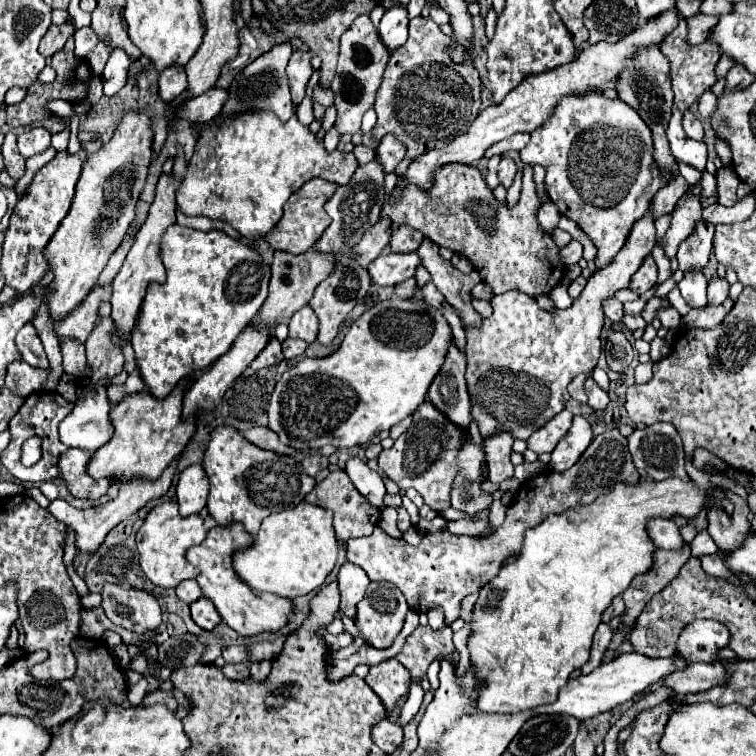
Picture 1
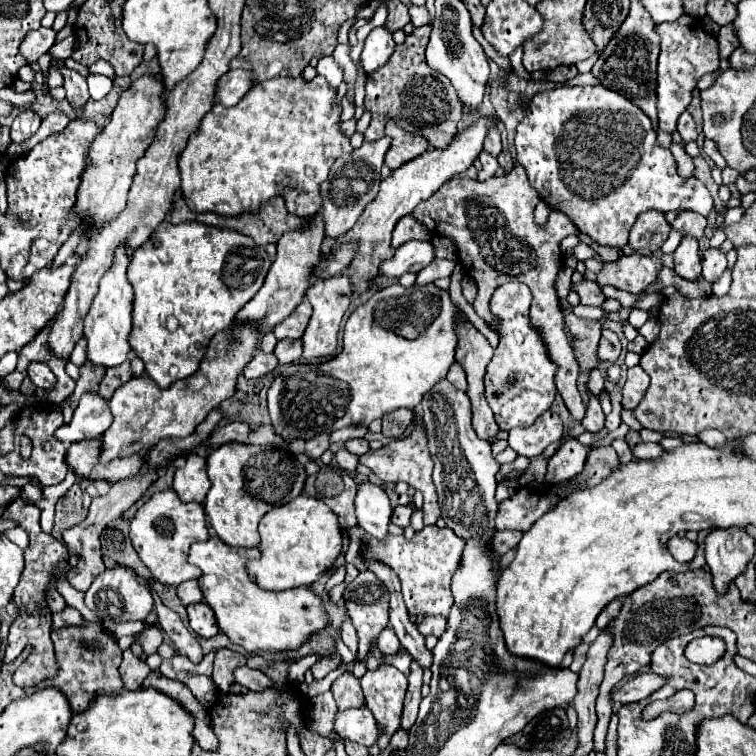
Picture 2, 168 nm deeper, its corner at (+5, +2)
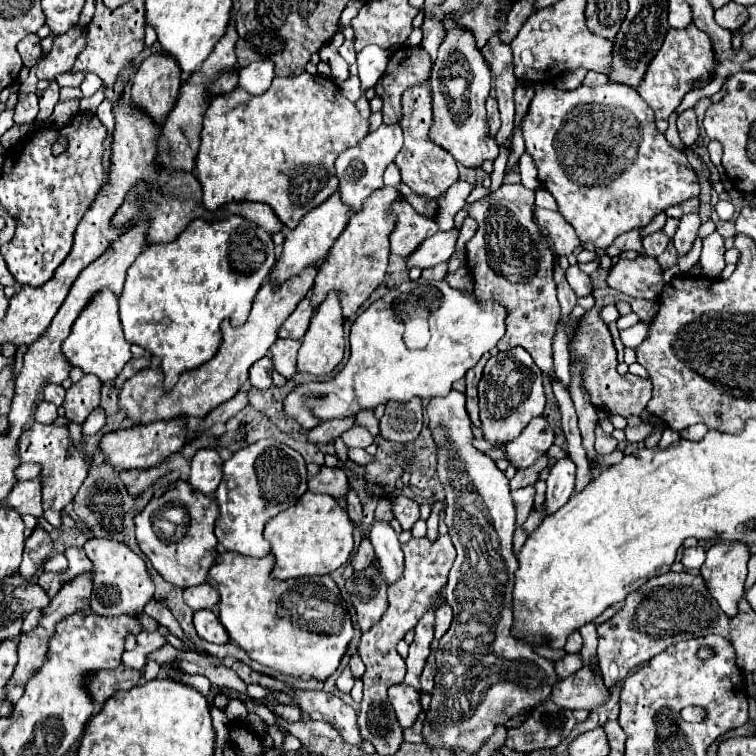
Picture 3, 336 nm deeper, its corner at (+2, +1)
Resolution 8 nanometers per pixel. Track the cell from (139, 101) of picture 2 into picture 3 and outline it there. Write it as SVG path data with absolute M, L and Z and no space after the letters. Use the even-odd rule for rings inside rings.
M151 55L141 63L133 77L131 103L161 125L175 107L179 87L181 69L175 59L169 55Z

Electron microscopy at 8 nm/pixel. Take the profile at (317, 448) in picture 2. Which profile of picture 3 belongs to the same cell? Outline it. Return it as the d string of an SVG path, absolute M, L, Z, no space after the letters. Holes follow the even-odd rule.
M353 417L351 419L331 419L325 421L321 425L317 425L315 429L309 431L309 443L331 443L333 439L337 439L341 433L345 433L347 429L353 427Z

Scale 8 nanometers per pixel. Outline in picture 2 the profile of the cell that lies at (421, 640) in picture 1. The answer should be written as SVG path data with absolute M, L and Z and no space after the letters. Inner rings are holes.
M426 616L424 622L418 626L418 630L424 636L434 634L436 638L440 638L446 632L446 618L444 616Z

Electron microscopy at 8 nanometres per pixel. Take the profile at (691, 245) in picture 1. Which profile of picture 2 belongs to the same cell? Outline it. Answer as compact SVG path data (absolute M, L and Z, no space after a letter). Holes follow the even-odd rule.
M686 210L686 212L680 212L678 216L676 216L676 220L672 222L672 226L678 230L678 232L682 232L682 234L690 234L690 236L694 236L694 238L704 238L704 228L706 228L706 218L702 216L702 214L698 214L698 212L690 212L690 210Z

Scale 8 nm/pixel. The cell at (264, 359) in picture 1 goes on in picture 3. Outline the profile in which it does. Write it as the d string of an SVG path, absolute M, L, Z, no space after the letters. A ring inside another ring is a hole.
M267 357L259 359L251 369L249 369L249 381L253 387L259 387L259 389L267 389L271 387L273 379L271 379L271 363Z

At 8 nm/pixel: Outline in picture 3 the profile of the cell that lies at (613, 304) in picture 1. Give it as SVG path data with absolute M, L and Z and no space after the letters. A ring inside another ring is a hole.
M571 265L567 269L567 281L571 285L571 289L579 295L579 297L587 297L593 293L593 285L591 285L591 277L585 275L577 265Z

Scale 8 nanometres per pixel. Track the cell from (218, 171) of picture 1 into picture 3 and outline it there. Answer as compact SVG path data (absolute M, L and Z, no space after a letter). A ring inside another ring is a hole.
M309 73L297 77L275 77L271 87L259 97L239 89L217 95L205 111L201 147L195 159L195 175L203 187L203 203L209 211L231 201L267 203L285 227L295 229L303 215L319 207L337 191L339 181L333 167L337 155L355 147L367 133L369 123L359 117L355 103L341 95L331 77Z

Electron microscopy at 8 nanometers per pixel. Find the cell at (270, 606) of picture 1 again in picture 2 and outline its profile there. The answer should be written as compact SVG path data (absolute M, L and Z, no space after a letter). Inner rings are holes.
M212 536L208 542L196 542L190 548L190 562L196 564L202 570L202 578L198 580L204 592L204 602L198 602L194 606L188 606L188 620L190 620L190 628L202 636L202 638L212 638L218 634L218 626L220 630L230 638L230 642L240 644L246 652L288 652L288 650L298 650L302 644L306 644L312 636L312 632L316 634L318 630L324 630L330 624L330 616L324 608L322 596L314 594L310 586L302 586L302 588L290 588L290 590L280 590L280 592L272 592L272 590L262 590L256 582L252 582L248 578L246 572L246 562L250 558L260 558L260 550L258 548L250 548L250 550L234 550L232 546L226 546L218 536Z

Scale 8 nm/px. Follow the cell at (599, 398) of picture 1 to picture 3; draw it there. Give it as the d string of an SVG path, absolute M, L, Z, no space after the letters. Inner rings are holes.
M597 423L597 427L595 427L595 451L599 455L605 455L605 453L611 453L615 447L617 447L617 439L613 435L605 433L601 429L601 425Z

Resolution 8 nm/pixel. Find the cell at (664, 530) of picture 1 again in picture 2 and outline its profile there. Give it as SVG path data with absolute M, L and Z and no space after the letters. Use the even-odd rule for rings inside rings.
M674 536L674 538L670 538L670 542L668 542L668 550L670 550L670 554L672 554L678 562L686 564L686 562L692 562L692 560L694 560L696 550L698 550L698 544L690 542L688 538Z

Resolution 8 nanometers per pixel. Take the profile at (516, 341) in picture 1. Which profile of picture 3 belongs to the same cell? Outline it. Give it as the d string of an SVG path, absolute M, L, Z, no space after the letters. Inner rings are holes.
M523 347L497 353L487 361L483 379L479 381L479 409L485 441L489 443L511 441L529 425L531 419L543 415L547 403L543 375L535 373L533 369L537 369L537 365Z

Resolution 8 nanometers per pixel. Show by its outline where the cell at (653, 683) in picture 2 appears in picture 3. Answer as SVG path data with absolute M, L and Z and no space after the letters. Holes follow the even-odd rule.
M589 623L585 627L579 629L581 637L583 637L583 647L579 651L581 659L583 659L583 667L567 677L561 679L555 687L553 687L553 695L551 699L565 707L565 709L585 709L589 713L593 713L595 709L603 707L609 697L611 691L609 687L605 689L605 683L601 679L601 671L597 669L597 631L595 625Z

